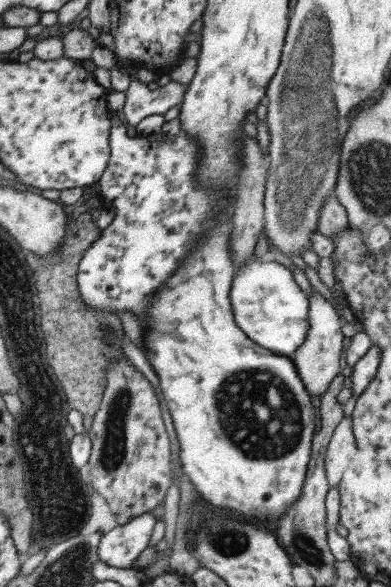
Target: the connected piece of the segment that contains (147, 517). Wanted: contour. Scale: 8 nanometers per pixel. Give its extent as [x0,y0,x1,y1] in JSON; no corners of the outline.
[99,512,159,568]

